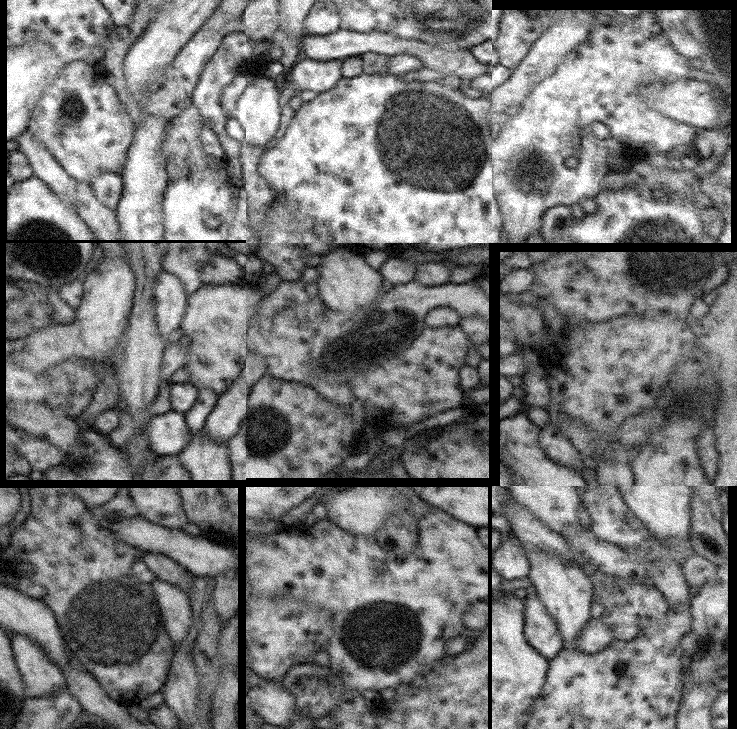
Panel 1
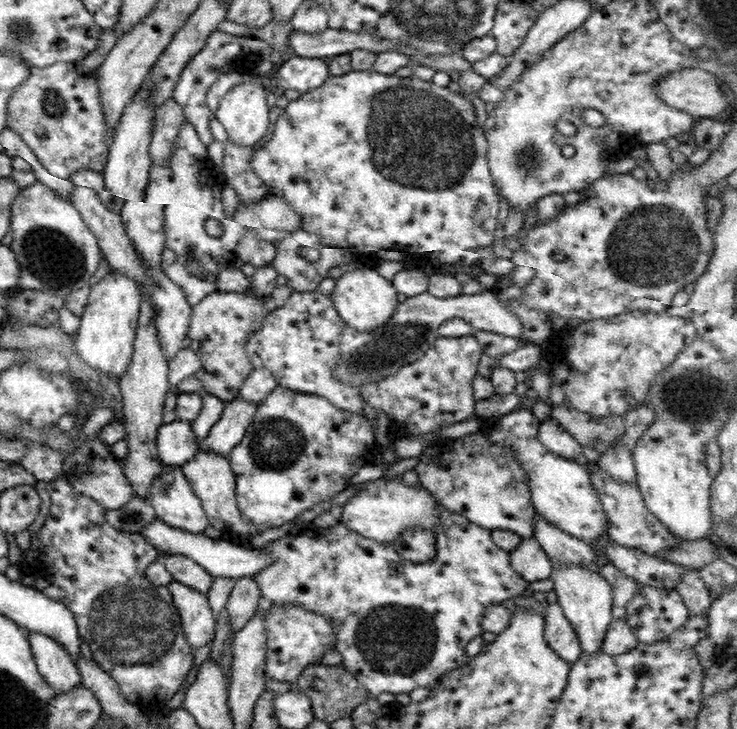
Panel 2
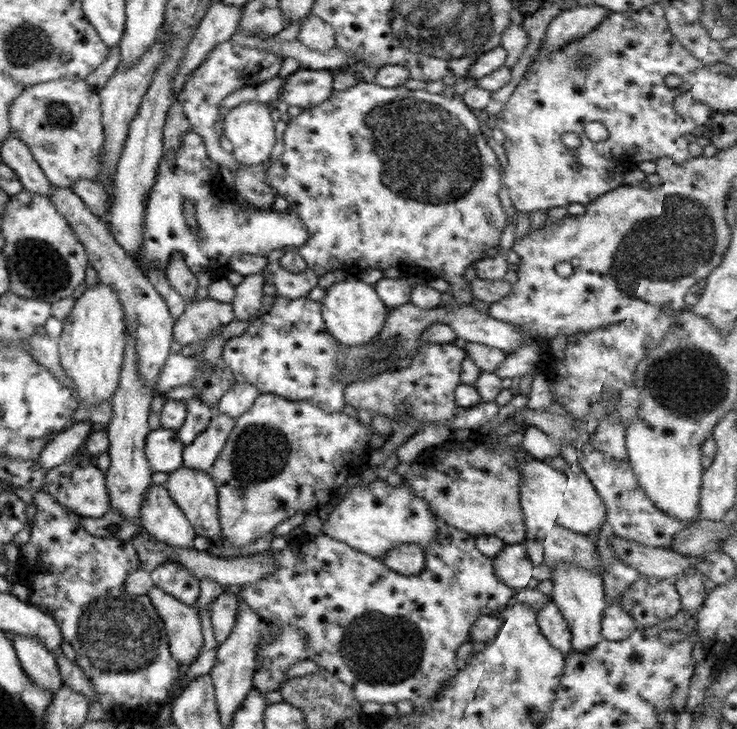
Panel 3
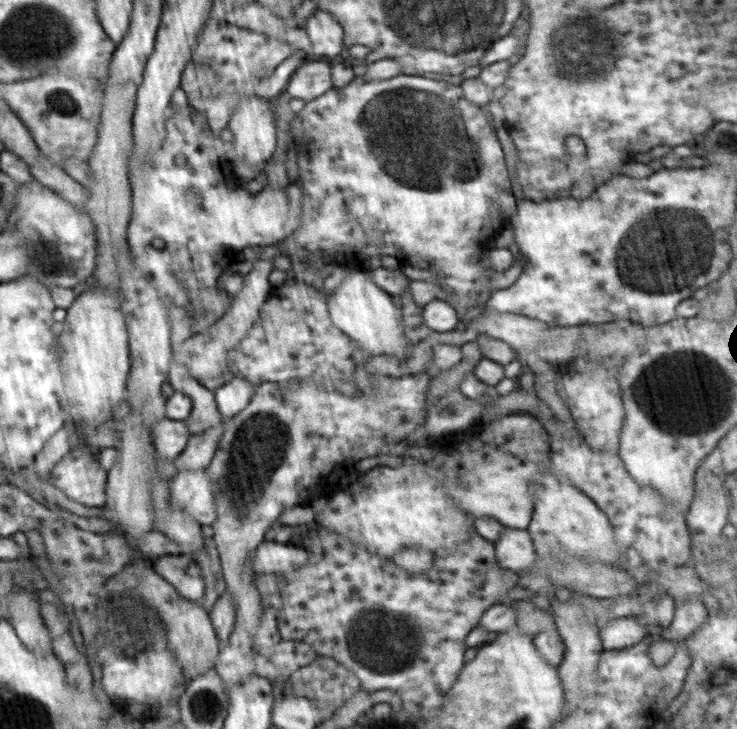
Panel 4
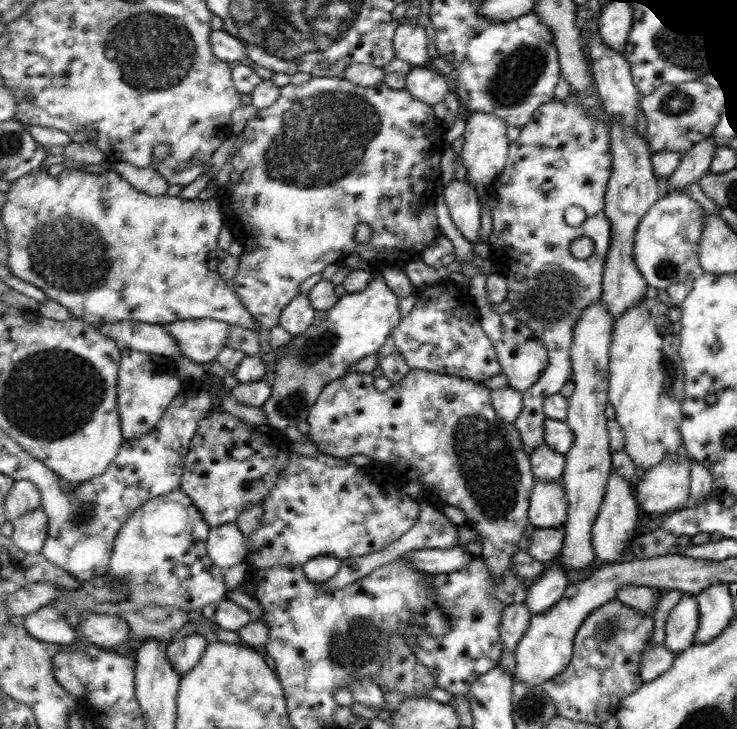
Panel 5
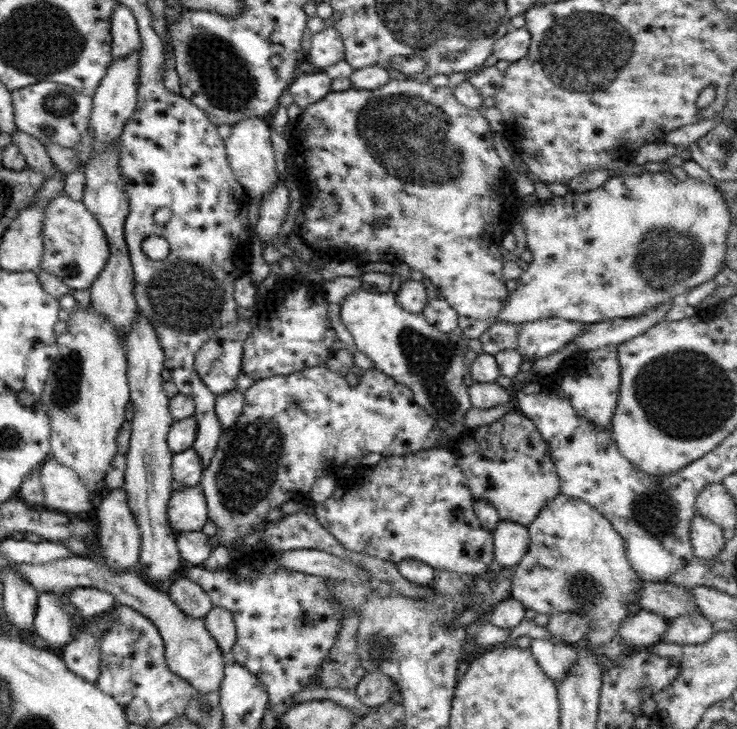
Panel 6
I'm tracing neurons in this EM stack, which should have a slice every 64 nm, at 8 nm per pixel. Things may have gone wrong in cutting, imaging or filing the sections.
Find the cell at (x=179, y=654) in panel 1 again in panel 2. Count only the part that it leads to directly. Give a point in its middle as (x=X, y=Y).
(x=207, y=700)

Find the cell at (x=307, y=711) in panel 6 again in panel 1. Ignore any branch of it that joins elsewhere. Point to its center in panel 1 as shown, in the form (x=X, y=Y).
(x=271, y=701)

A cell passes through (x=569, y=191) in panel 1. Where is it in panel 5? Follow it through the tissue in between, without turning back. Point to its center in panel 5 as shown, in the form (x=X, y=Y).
(x=114, y=73)

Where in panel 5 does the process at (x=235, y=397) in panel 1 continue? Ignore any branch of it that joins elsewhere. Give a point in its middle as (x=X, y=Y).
(x=547, y=466)

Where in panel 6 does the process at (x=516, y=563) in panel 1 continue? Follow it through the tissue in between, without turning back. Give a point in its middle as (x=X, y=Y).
(x=510, y=542)

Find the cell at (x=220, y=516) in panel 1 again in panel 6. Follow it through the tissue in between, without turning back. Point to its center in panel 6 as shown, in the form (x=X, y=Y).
(x=187, y=512)

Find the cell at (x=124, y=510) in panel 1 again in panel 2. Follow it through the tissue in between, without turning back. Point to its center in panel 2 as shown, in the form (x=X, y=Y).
(x=137, y=513)

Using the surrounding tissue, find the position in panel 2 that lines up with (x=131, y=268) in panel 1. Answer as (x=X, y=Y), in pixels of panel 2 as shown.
(x=137, y=278)

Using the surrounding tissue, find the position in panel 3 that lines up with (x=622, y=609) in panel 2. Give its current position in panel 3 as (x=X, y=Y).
(x=615, y=595)

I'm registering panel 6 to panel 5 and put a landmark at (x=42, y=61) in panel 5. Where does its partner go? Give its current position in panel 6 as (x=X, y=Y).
(x=694, y=61)

